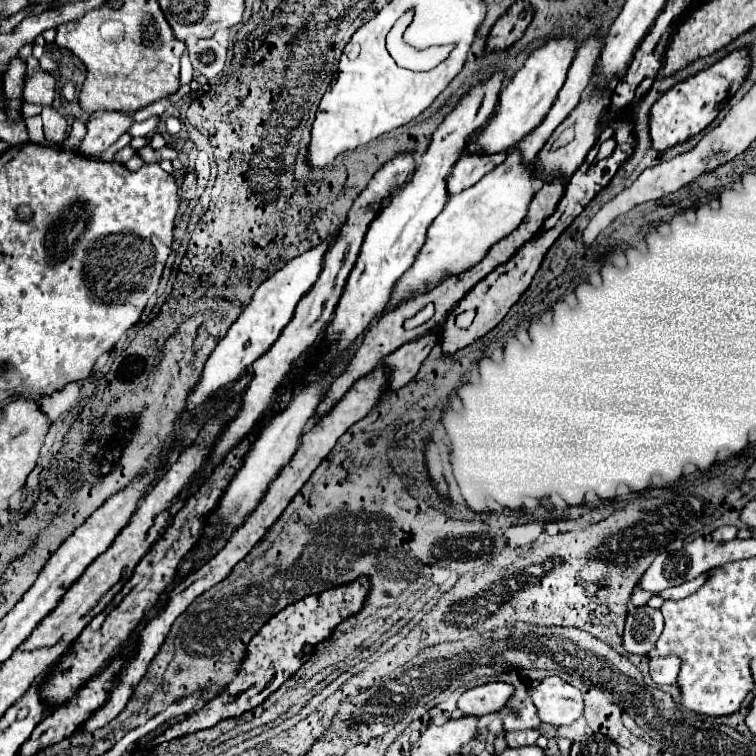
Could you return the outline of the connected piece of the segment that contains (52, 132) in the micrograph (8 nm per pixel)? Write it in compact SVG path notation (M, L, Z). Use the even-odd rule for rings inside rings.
M42 106L42 120L44 120L44 138L50 144L62 144L66 140L68 122L66 118L54 110L52 106Z

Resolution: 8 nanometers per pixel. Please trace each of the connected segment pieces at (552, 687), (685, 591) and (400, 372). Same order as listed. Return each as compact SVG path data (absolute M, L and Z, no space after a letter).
M558 676L544 678L540 686L532 692L532 700L538 708L540 720L554 726L566 726L576 722L584 710L580 690L576 690L572 684L564 682Z
M702 574L702 576L698 576L696 580L690 580L690 582L684 582L684 584L680 584L680 586L674 586L674 588L668 588L668 590L664 590L664 592L660 592L660 596L664 598L664 600L680 600L680 598L686 598L686 596L690 596L690 594L694 594L702 584L704 584L704 580L706 580L706 574Z
M436 330L414 342L400 346L396 352L384 358L386 366L394 366L394 378L390 378L390 392L406 386L416 376L416 372L420 370L424 358L430 354L434 344L438 344Z

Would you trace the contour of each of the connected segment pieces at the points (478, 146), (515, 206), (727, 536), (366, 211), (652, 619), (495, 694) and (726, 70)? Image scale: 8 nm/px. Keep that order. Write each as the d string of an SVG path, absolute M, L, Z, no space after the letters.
M558 38L558 40L548 40L546 46L534 50L534 54L526 60L524 68L500 92L496 112L474 134L474 138L468 142L464 152L466 154L504 152L506 148L510 148L518 140L522 140L526 134L530 134L544 120L544 114L550 110L552 102L558 96L558 92L566 80L566 72L570 68L570 62L574 60L574 52L576 52L574 46L576 46L576 42L572 38Z
M512 154L478 184L456 196L450 196L444 210L428 228L426 244L422 246L414 266L394 286L390 306L398 306L400 302L412 298L416 292L426 292L440 284L446 276L460 274L462 270L468 270L480 262L480 258L490 250L490 246L494 246L494 242L502 240L514 228L518 228L534 196L534 188L534 166L524 166L520 156Z
M720 526L718 530L712 532L712 538L726 542L726 540L734 540L736 534L738 534L738 528L736 526Z
M408 154L396 156L394 160L386 162L378 174L372 178L372 182L366 186L366 190L358 196L358 200L354 202L350 214L348 214L348 222L372 222L372 218L376 218L380 204L398 188L408 180L408 174L414 172L414 160Z
M630 606L622 646L628 654L650 654L664 628L660 610L650 606Z
M506 682L482 684L472 690L466 690L458 700L458 708L466 716L470 716L470 714L484 716L490 712L500 712L512 694L514 694L512 684L506 684Z
M738 50L716 62L714 66L698 72L696 76L678 82L674 88L670 88L650 110L650 140L654 150L668 150L674 148L688 138L700 134L720 112L720 108L734 96L734 92L740 88L742 80L746 78L750 68L750 58L746 50Z

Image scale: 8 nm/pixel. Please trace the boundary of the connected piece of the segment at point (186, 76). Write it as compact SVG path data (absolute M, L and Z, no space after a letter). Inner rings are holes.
M185 50L180 63L180 84L190 83L193 80L193 72L188 51Z

